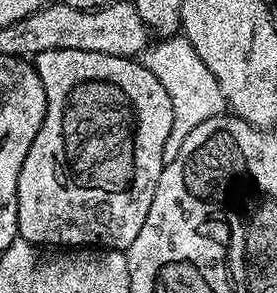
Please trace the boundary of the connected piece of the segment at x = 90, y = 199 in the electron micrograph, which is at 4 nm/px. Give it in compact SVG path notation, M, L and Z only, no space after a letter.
M54 50L35 55L33 65L37 76L41 76L41 84L45 84L47 107L45 120L29 148L29 156L25 156L25 164L21 168L21 176L17 180L17 208L19 209L19 238L24 242L33 242L40 248L110 248L126 251L127 247L137 240L141 232L141 224L145 224L145 216L149 216L149 204L153 204L153 196L157 188L157 180L164 168L162 153L165 140L173 126L173 103L169 94L161 86L161 81L153 76L135 58L109 56L101 52L81 52L80 50Z

